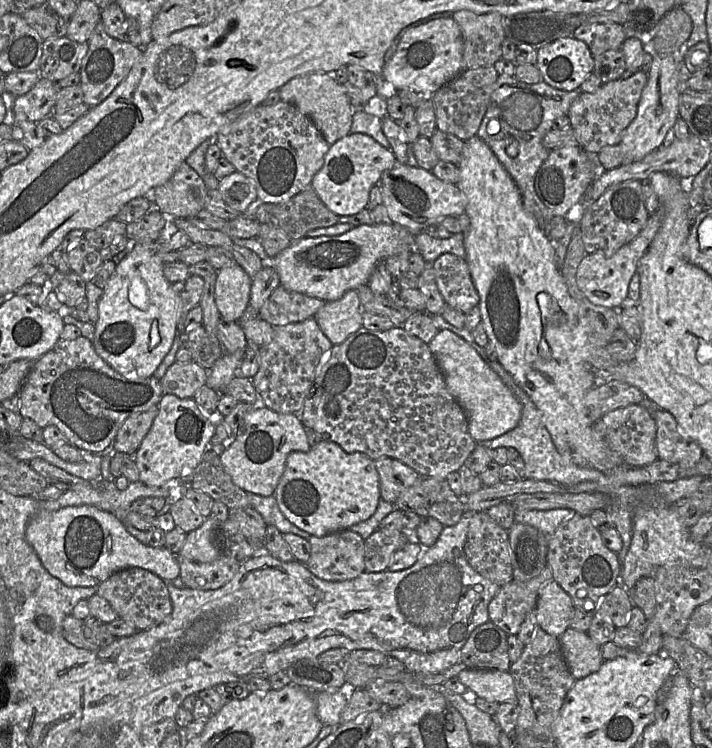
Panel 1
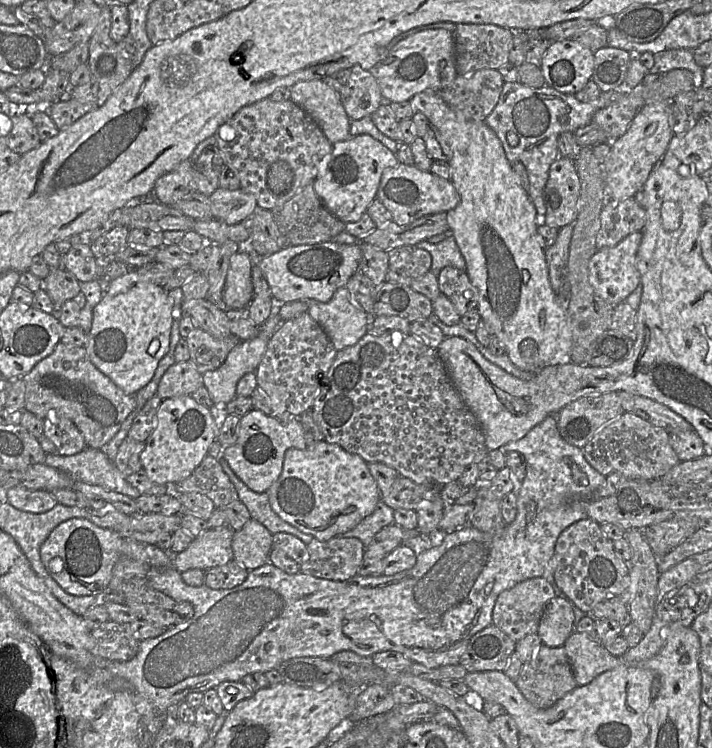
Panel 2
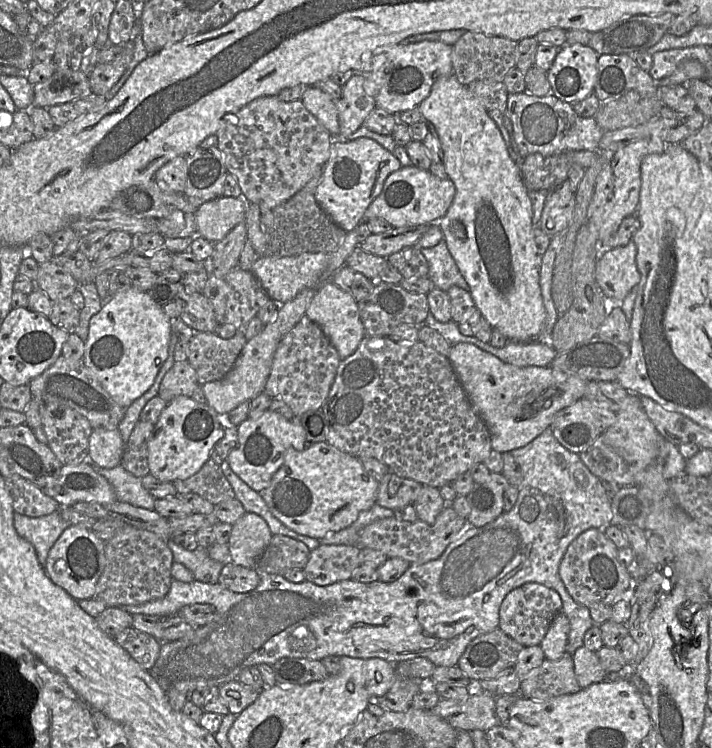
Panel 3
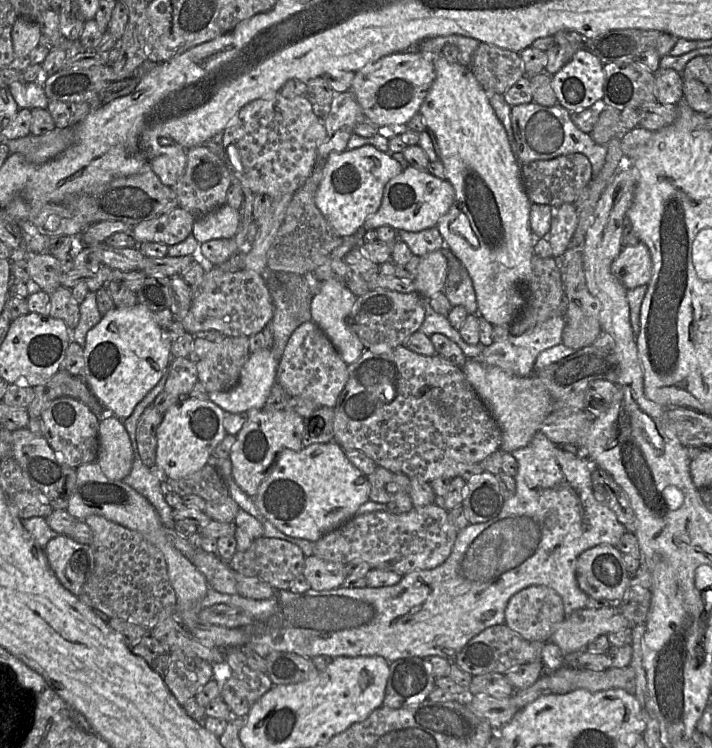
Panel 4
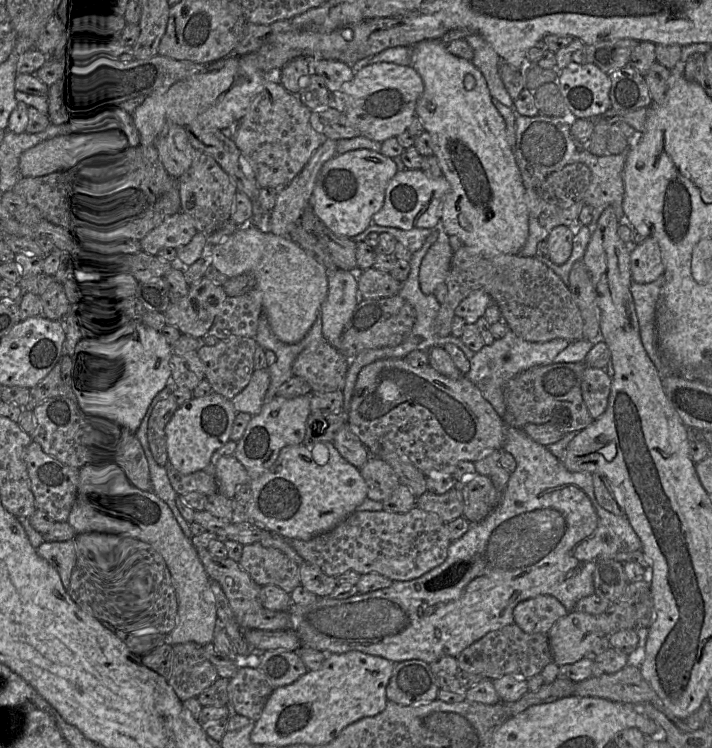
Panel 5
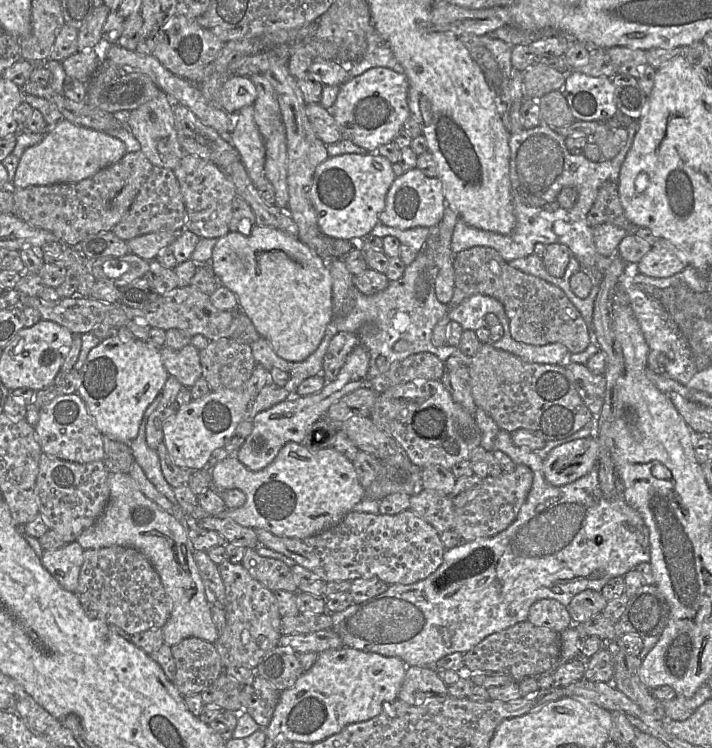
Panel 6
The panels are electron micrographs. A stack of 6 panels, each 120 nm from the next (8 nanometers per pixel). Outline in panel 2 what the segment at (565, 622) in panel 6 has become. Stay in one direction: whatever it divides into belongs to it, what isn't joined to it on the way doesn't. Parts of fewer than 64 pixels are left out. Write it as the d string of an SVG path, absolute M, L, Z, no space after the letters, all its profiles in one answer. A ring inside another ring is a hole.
M542 577L521 581L499 594L492 612L492 624L517 642L538 632L545 606L555 596L553 586Z

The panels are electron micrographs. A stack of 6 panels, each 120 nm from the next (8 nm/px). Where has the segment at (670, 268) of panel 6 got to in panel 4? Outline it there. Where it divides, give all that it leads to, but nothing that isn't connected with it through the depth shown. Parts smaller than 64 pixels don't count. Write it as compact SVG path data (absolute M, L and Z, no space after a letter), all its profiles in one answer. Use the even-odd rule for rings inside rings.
M639 243L624 247L611 264L611 273L627 289L647 285L652 275L652 261L648 247Z

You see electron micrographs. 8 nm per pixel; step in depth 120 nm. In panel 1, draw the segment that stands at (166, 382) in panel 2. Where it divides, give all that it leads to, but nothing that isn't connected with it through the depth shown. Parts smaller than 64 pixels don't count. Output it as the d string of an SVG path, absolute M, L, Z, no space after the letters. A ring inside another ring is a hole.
M174 362L160 379L163 394L173 394L180 399L193 398L196 392L204 385L208 370L198 363Z

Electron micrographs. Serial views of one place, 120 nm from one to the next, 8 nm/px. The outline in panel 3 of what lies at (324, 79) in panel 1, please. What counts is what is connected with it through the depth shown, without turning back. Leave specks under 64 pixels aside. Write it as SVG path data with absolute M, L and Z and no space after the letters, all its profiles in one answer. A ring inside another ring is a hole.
M309 86L305 89L301 101L333 137L340 136L338 110L330 95L315 86Z

